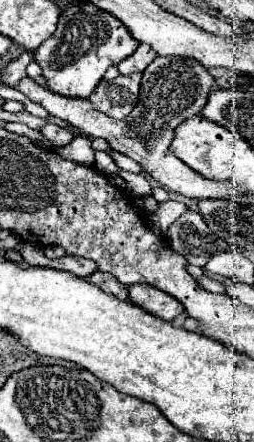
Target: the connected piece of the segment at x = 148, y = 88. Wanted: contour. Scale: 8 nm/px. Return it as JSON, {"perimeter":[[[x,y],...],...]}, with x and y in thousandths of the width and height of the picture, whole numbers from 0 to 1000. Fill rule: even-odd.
{"perimeter":[[[614,129],[598,147],[559,165],[559,192],[551,192],[551,219],[543,242],[512,256],[512,265],[488,265],[480,274],[433,269],[425,260],[402,260],[362,242],[346,224],[276,224],[236,219],[181,197],[134,188],[134,179],[102,174],[63,197],[87,206],[118,229],[165,238],[205,265],[252,269],[291,287],[315,287],[323,296],[402,310],[433,324],[433,333],[512,360],[528,360],[575,396],[591,396],[606,410],[622,410],[646,428],[693,432],[724,446],[756,450],[890,450],[921,446],[937,437],[937,419],[921,410],[827,410],[811,400],[787,400],[772,387],[756,387],[732,369],[717,369],[701,355],[677,351],[661,337],[685,310],[685,292],[780,260],[795,242],[811,238],[819,210],[843,197],[843,174],[819,165],[819,156],[748,129]]]}

